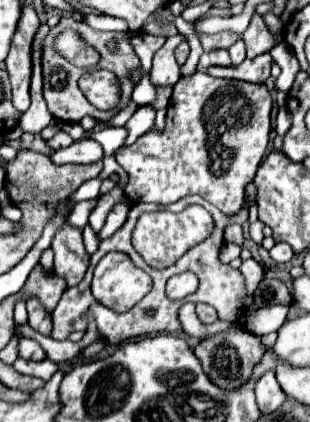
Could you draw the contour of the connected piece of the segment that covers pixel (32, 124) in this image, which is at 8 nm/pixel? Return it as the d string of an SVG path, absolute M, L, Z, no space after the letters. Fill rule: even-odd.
M41 23L35 37L39 37L39 49L37 55L31 57L31 107L21 115L19 119L19 127L27 133L41 133L51 121L53 115L47 109L47 103L43 101L43 77L41 77L41 43L45 39L45 35L49 33L49 25Z

